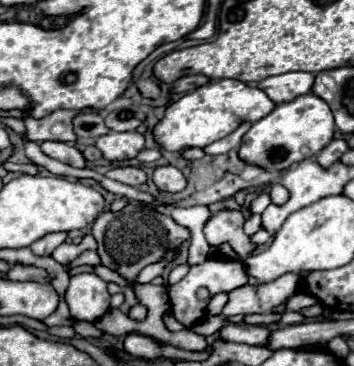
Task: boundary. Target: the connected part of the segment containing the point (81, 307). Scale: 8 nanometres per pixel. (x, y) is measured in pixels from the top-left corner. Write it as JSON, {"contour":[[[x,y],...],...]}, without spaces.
{"contour":[[[79,273],[73,275],[65,293],[71,317],[75,321],[91,321],[95,323],[109,311],[107,283],[95,273]]]}

